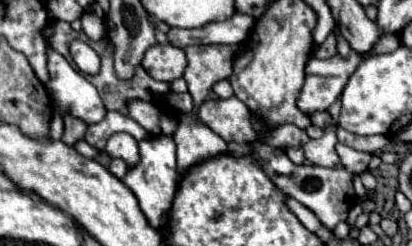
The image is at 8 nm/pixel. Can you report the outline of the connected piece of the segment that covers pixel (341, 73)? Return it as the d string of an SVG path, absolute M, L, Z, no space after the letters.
M355 52L349 54L349 60L341 58L339 54L331 60L311 58L307 62L305 84L297 96L297 108L307 116L317 110L327 110L341 94L347 78L353 74L359 62L361 56Z

